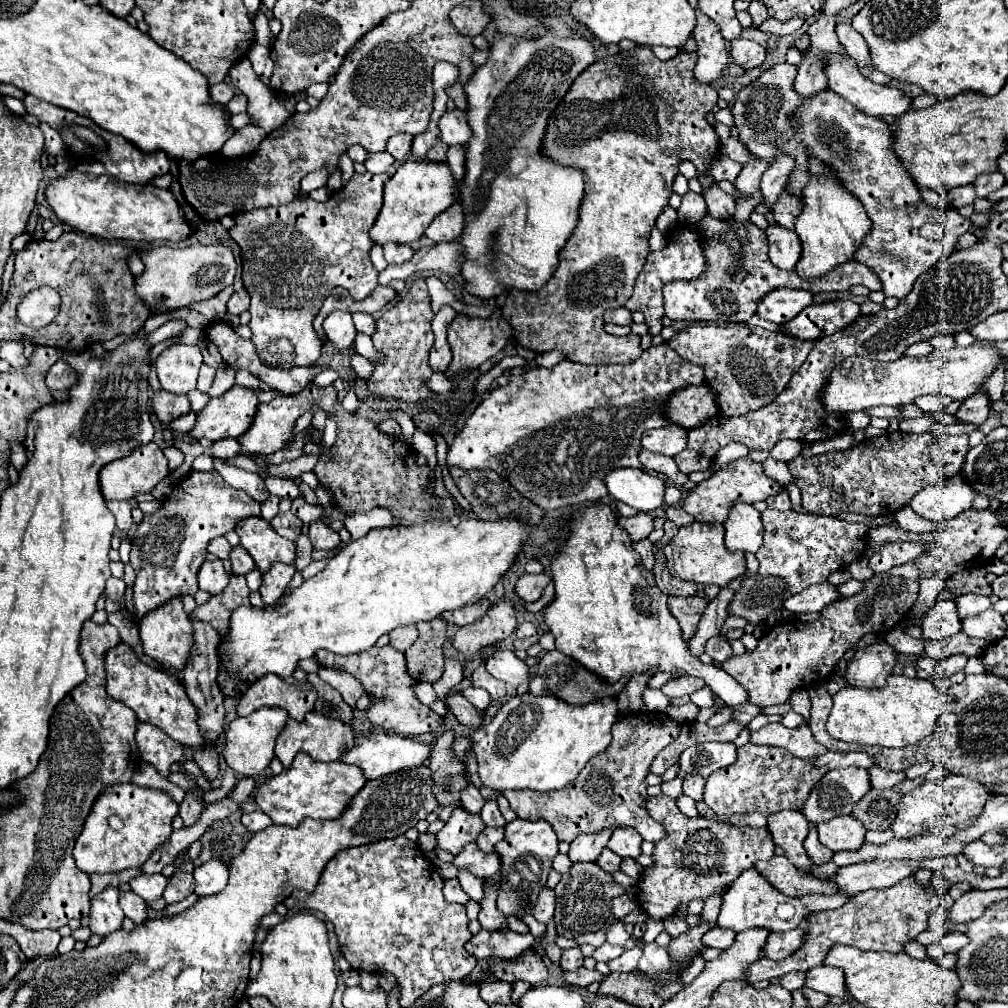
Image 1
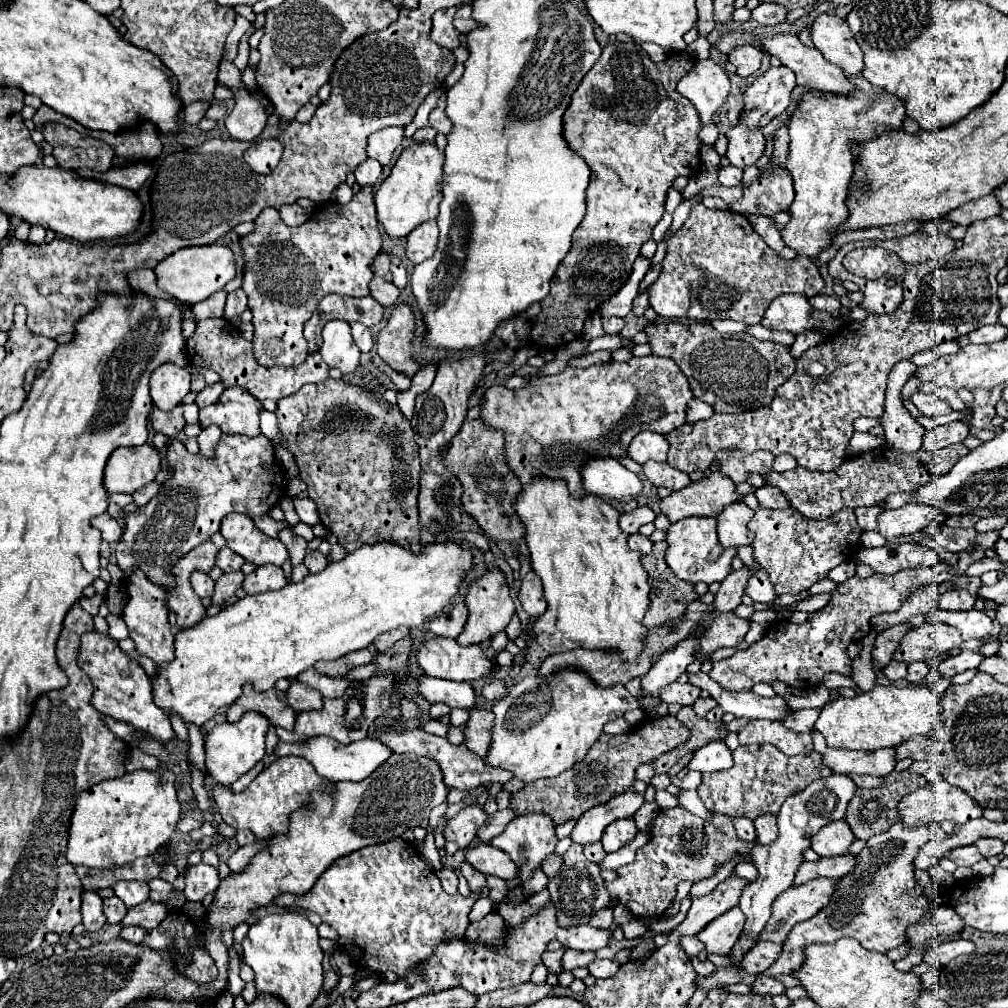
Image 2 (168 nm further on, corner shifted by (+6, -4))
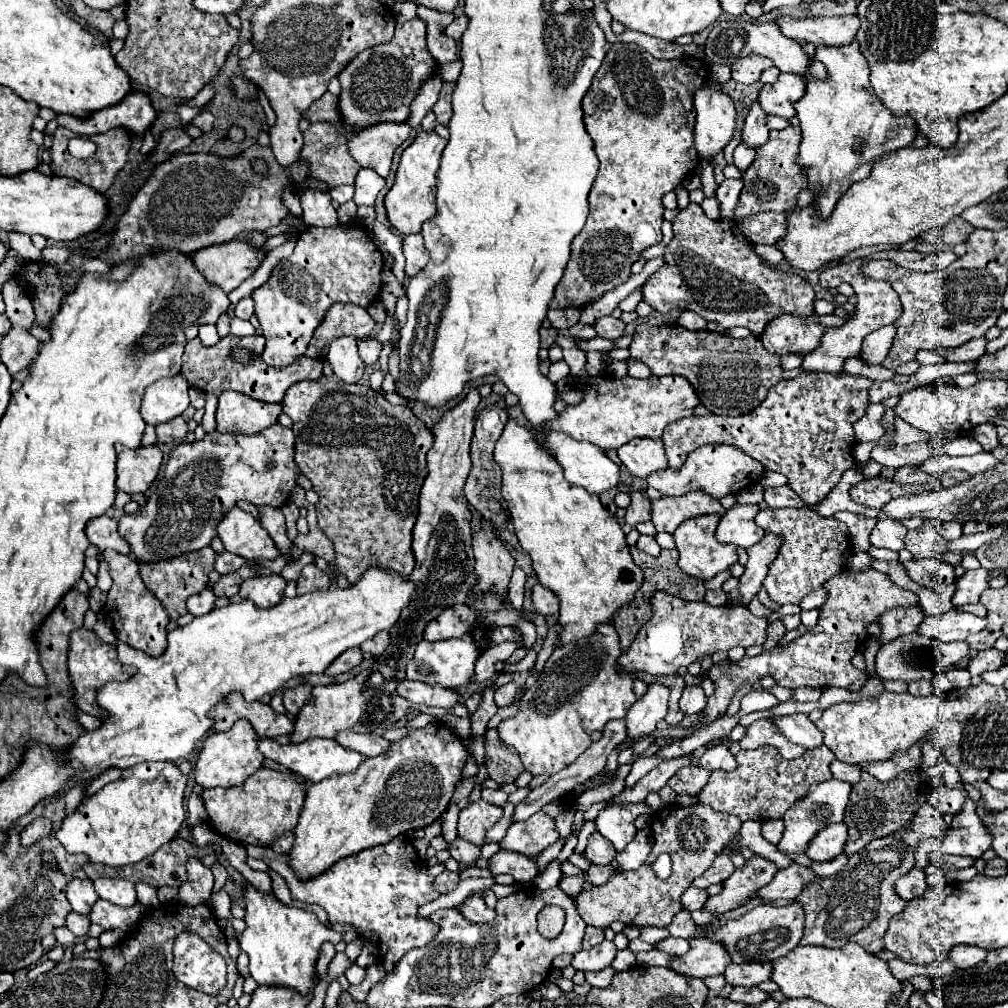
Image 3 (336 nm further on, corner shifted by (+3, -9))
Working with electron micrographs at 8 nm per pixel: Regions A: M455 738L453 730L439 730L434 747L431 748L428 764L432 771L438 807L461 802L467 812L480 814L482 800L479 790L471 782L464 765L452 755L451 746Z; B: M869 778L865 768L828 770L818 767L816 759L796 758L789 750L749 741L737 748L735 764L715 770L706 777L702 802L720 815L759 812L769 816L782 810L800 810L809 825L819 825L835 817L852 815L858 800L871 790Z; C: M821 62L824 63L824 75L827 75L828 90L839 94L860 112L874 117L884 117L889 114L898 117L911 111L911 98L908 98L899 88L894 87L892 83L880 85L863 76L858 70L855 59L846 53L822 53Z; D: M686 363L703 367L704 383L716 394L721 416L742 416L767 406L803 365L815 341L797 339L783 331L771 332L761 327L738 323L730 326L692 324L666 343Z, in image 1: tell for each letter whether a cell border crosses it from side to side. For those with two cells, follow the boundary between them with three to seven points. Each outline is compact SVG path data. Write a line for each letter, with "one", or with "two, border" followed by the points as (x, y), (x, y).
A: two, border (465, 768), (463, 774), (466, 786), (459, 793), (460, 801)
B: two, border (828, 771), (812, 786), (800, 809)
C: one
D: one

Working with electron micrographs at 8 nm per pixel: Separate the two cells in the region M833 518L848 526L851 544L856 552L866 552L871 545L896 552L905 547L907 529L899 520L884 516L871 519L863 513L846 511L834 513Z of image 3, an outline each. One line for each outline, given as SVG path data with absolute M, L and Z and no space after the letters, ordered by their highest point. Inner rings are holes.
M840 511L834 513L834 519L848 526L851 544L856 552L866 552L869 549L869 535L874 529L878 518L865 517L863 513Z
M880 516L878 521L870 532L869 543L872 547L900 551L903 549L907 529L899 520L889 519L889 517Z

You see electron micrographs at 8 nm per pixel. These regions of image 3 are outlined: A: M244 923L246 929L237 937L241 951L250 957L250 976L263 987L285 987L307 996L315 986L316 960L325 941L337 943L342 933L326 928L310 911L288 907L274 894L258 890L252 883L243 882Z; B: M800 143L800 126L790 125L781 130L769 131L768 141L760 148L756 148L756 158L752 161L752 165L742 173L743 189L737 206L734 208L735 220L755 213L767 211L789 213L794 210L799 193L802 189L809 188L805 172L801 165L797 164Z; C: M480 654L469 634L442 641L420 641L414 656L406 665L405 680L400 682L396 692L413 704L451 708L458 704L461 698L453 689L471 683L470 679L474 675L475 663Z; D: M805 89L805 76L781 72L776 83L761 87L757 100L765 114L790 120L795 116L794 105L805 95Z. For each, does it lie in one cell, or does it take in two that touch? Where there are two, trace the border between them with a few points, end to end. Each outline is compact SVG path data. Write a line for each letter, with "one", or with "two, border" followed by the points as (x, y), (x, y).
A: one
B: one
C: two, border (405, 680), (411, 679), (428, 684), (439, 684), (452, 690)
D: one

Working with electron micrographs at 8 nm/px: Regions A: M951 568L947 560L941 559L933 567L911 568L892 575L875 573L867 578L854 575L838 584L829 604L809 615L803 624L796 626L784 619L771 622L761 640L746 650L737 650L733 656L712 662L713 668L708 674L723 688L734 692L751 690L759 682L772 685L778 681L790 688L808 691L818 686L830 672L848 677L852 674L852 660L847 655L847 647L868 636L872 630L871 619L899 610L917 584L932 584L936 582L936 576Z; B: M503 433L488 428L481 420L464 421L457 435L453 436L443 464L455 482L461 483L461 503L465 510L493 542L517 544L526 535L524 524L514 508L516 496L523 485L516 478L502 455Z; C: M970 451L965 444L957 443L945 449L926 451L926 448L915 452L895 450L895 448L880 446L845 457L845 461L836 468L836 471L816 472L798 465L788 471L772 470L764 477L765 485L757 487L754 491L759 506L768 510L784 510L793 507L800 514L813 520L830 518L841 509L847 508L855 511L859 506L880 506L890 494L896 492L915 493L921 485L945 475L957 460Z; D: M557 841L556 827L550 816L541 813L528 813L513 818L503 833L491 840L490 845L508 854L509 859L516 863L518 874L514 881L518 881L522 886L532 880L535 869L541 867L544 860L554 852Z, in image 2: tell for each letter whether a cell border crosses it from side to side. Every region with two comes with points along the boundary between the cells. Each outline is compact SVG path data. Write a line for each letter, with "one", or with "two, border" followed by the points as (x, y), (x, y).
A: one
B: one
C: two, border (766, 484), (776, 485), (784, 493), (790, 506)
D: one

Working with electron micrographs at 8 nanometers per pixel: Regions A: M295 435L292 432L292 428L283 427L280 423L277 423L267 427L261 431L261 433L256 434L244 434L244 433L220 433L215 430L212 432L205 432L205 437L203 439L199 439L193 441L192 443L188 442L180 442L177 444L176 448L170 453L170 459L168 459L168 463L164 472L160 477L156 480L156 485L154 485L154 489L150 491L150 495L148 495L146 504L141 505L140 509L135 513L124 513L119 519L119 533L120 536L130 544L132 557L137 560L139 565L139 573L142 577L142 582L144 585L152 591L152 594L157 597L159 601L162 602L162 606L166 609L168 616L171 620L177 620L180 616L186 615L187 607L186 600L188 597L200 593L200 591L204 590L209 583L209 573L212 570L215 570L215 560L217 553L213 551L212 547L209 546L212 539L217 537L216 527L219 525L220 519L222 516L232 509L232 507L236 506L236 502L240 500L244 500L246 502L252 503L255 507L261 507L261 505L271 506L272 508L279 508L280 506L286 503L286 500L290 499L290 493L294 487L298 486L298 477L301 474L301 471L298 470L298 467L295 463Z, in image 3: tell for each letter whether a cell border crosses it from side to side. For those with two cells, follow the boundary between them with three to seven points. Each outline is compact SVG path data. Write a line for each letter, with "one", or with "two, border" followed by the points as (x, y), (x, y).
A: two, border (208, 546), (183, 552), (170, 559), (137, 561)

